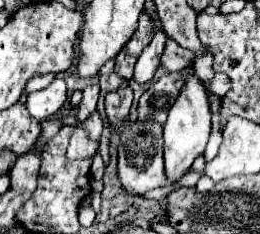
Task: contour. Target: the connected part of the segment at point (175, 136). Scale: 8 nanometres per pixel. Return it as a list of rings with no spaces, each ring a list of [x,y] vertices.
[[[187,65],[183,71],[185,85],[175,101],[175,105],[169,109],[169,117],[165,121],[165,171],[169,179],[181,179],[193,165],[193,161],[203,153],[209,133],[211,133],[211,111],[207,101],[207,91],[203,81],[197,77],[193,65]]]

